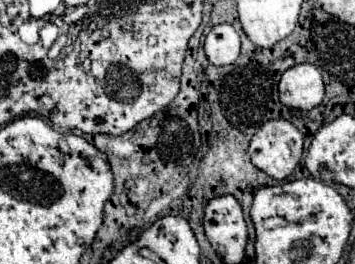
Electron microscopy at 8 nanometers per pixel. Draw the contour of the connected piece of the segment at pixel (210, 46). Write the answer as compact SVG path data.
M230 24L214 26L204 42L208 62L214 66L232 64L240 54L240 36Z

